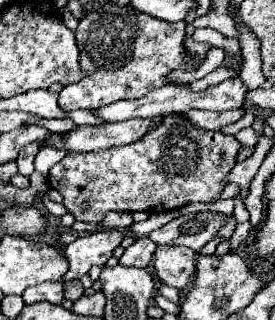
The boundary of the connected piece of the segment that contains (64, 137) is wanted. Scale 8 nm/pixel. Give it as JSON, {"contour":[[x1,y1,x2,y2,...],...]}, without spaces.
{"contour":[[150,117,150,119,130,119,122,123,106,123,100,127,78,127,76,131,52,135,46,139,46,145,54,145,68,151,98,151,110,147,122,147,136,143,156,127,164,117]]}

